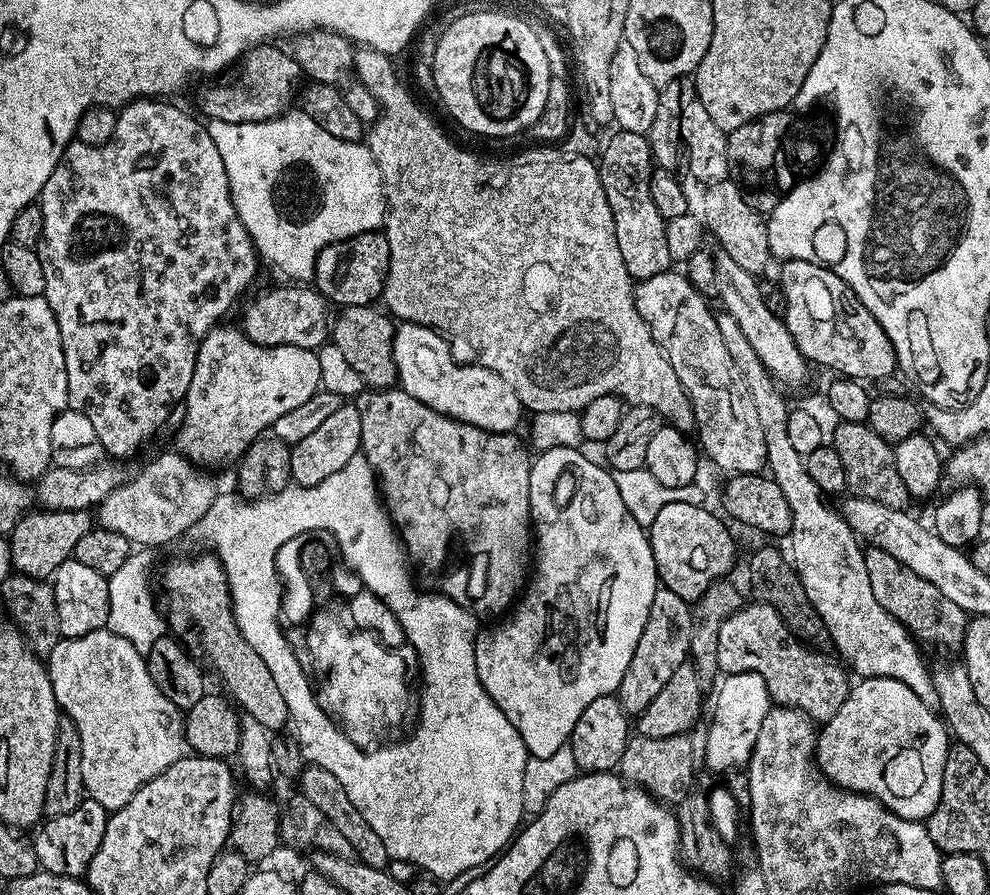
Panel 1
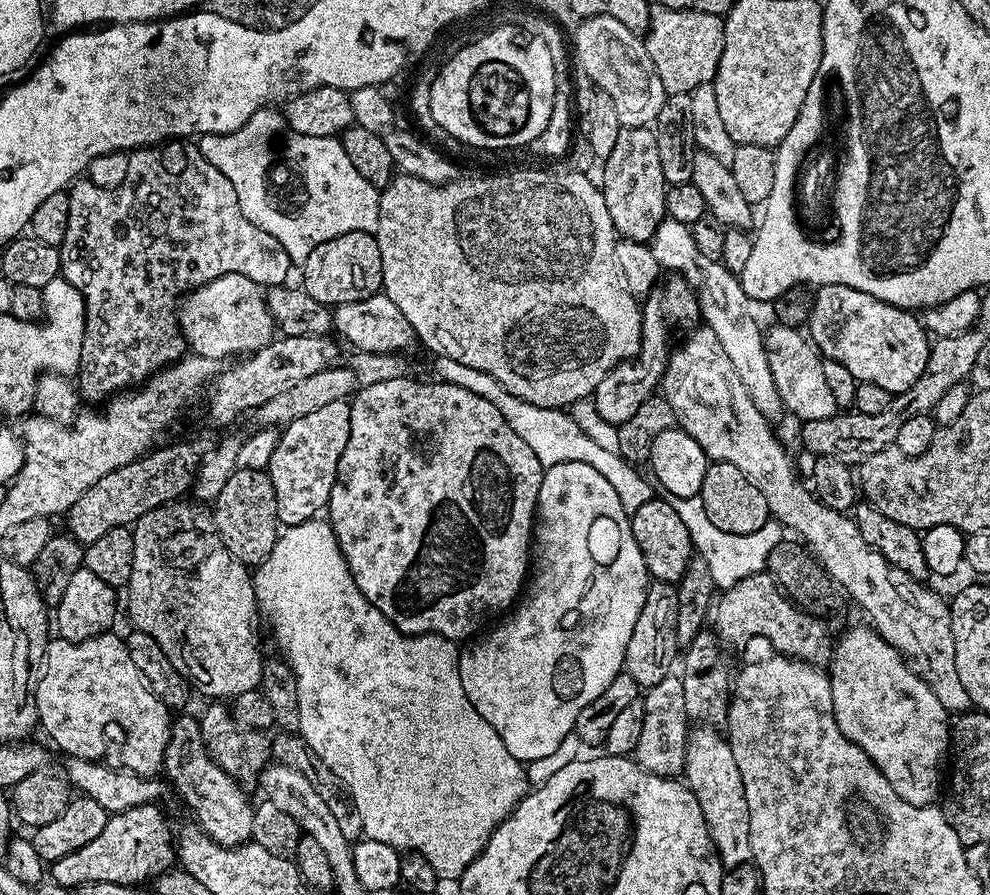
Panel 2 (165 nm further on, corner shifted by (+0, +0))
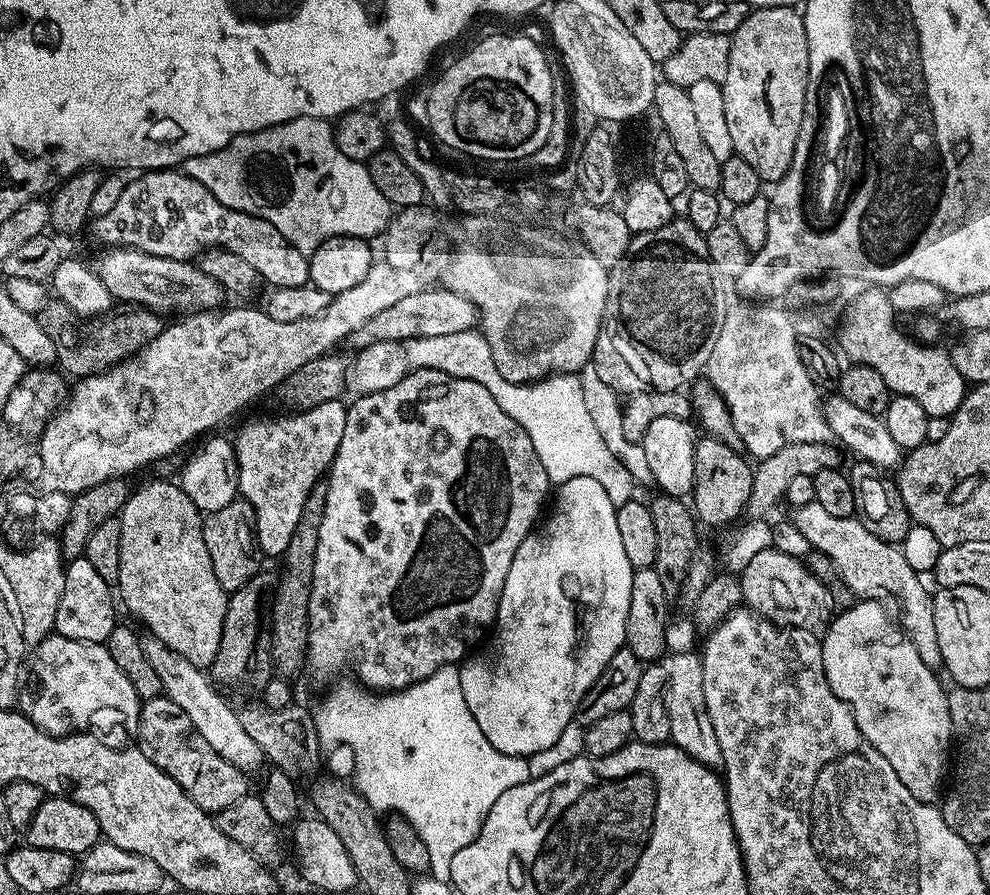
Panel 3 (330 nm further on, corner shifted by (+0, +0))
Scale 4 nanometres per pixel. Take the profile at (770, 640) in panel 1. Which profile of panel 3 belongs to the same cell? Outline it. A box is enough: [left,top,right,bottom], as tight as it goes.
[739,546,834,634]

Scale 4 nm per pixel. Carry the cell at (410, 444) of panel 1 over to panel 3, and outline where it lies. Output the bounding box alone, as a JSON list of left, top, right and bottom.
[306,368,550,694]

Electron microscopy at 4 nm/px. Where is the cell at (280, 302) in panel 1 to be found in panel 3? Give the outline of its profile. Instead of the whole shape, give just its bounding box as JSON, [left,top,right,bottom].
[94,248,225,314]

